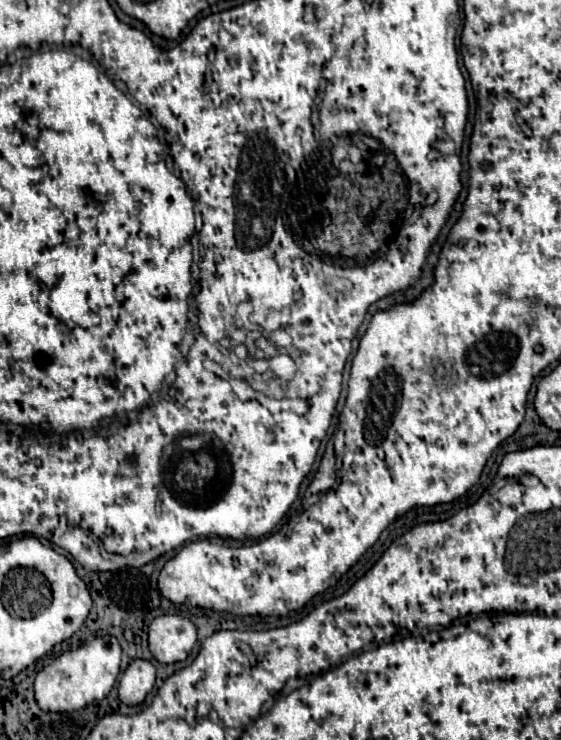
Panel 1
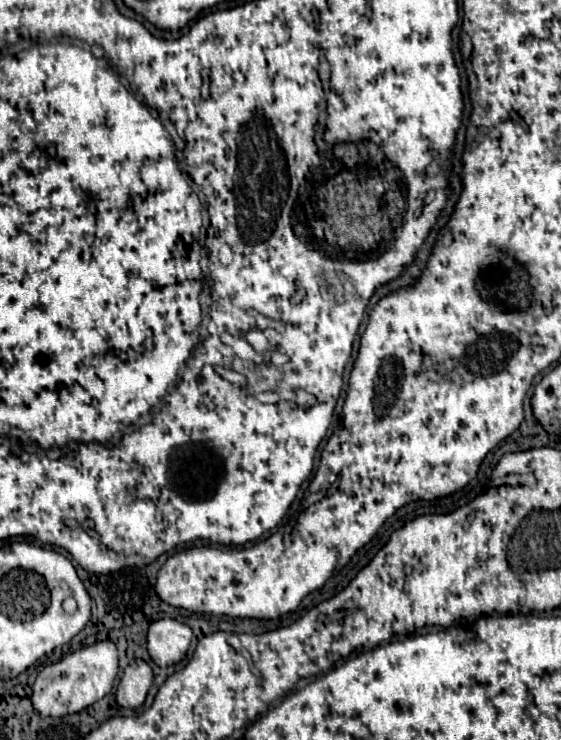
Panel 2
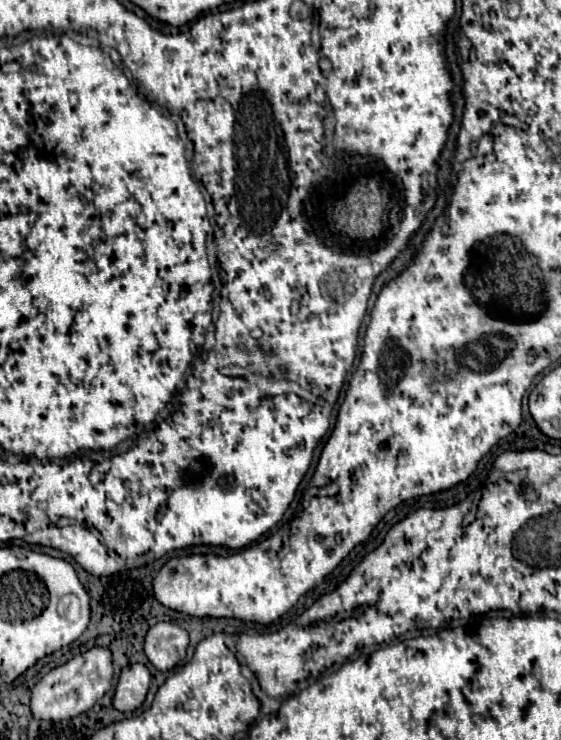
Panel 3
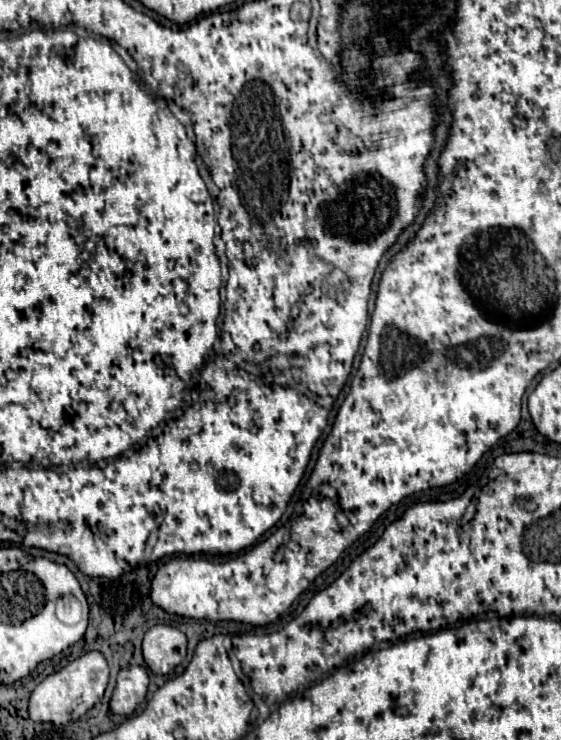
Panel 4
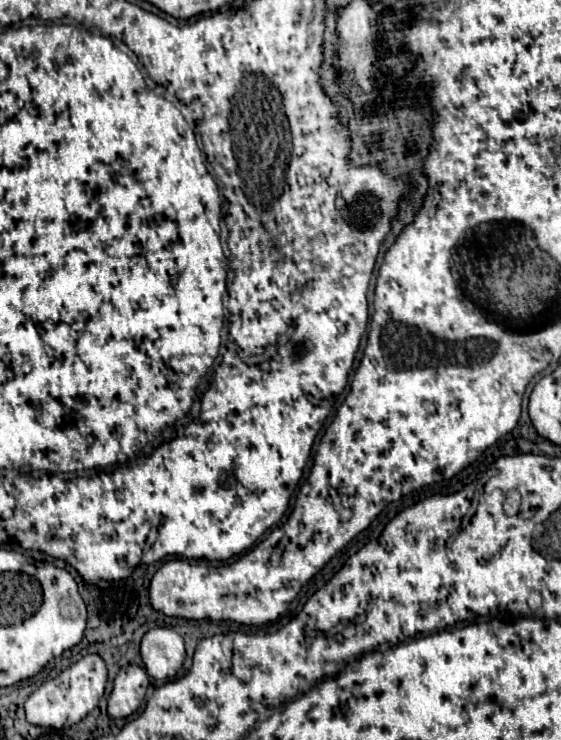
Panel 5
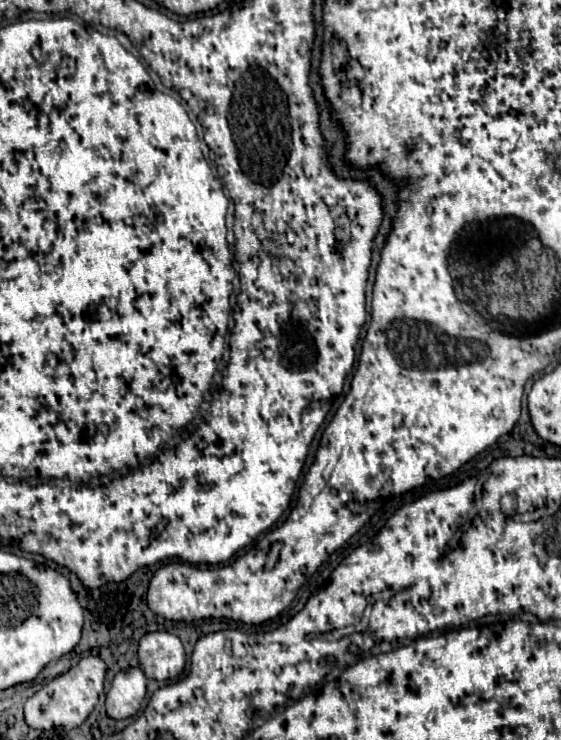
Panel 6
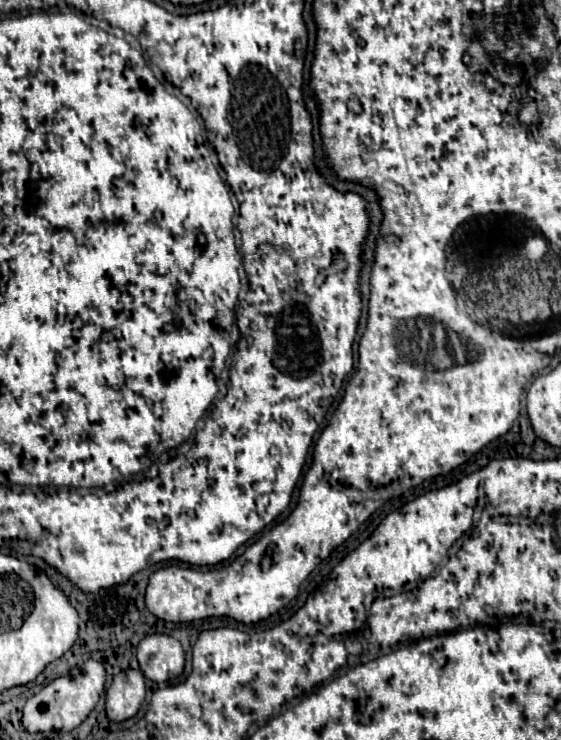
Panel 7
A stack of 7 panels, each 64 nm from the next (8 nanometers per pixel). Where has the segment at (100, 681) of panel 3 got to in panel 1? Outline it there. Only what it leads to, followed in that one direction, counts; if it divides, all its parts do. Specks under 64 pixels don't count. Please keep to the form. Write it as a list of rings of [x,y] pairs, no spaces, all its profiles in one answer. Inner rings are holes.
[[[114,636],[94,638],[76,650],[64,652],[60,658],[38,672],[34,680],[36,702],[40,708],[44,708],[44,712],[72,712],[84,708],[86,704],[102,700],[110,694],[116,682],[116,676],[120,672],[120,656],[122,648]]]

